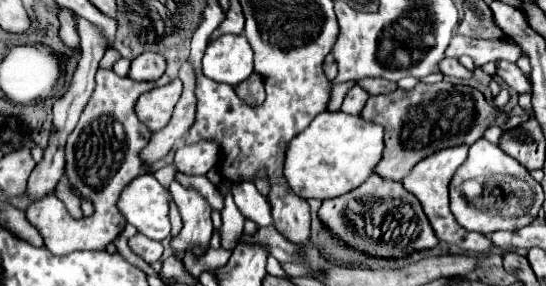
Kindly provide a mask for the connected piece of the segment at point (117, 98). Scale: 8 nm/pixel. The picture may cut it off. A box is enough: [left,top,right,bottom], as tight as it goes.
[26,68,170,256]

